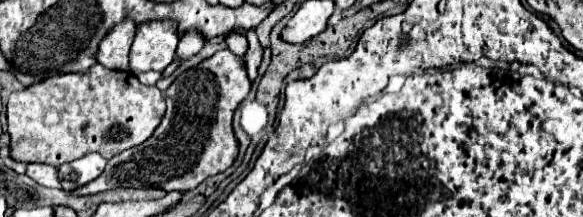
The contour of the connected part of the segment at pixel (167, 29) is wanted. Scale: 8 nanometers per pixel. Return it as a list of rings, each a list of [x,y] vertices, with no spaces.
[[[152,20],[137,26],[130,49],[131,72],[162,72],[172,64],[178,45],[176,22]]]

